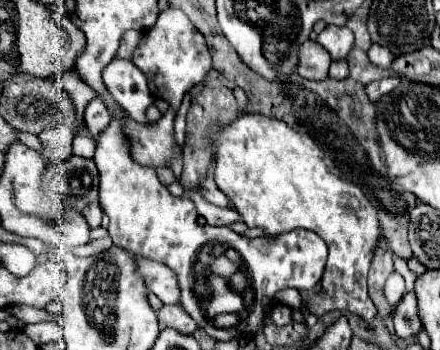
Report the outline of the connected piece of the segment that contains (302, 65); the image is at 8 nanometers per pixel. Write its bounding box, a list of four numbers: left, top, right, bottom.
[297,40,331,82]

